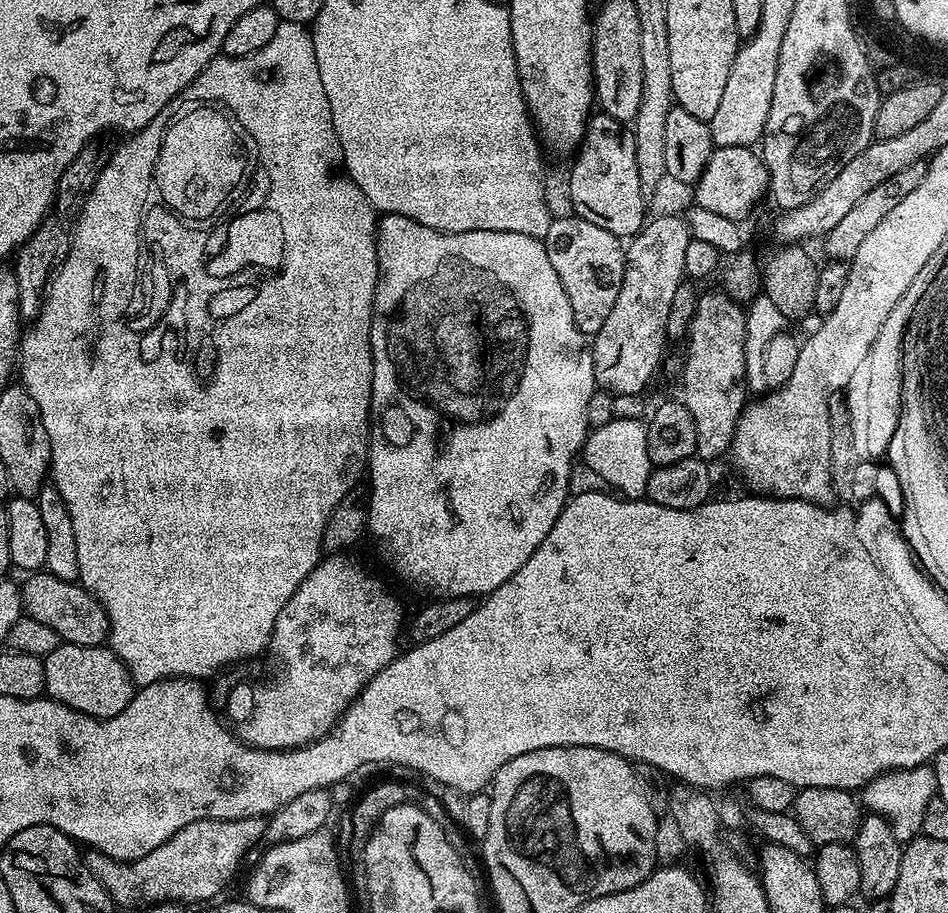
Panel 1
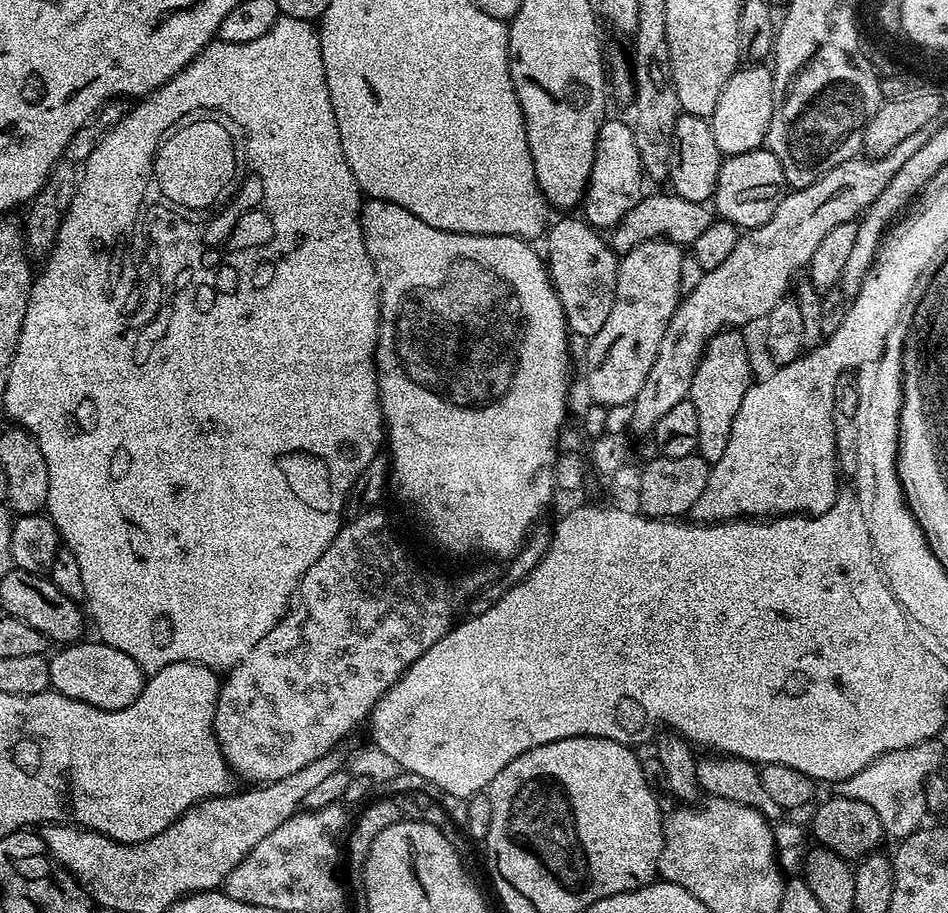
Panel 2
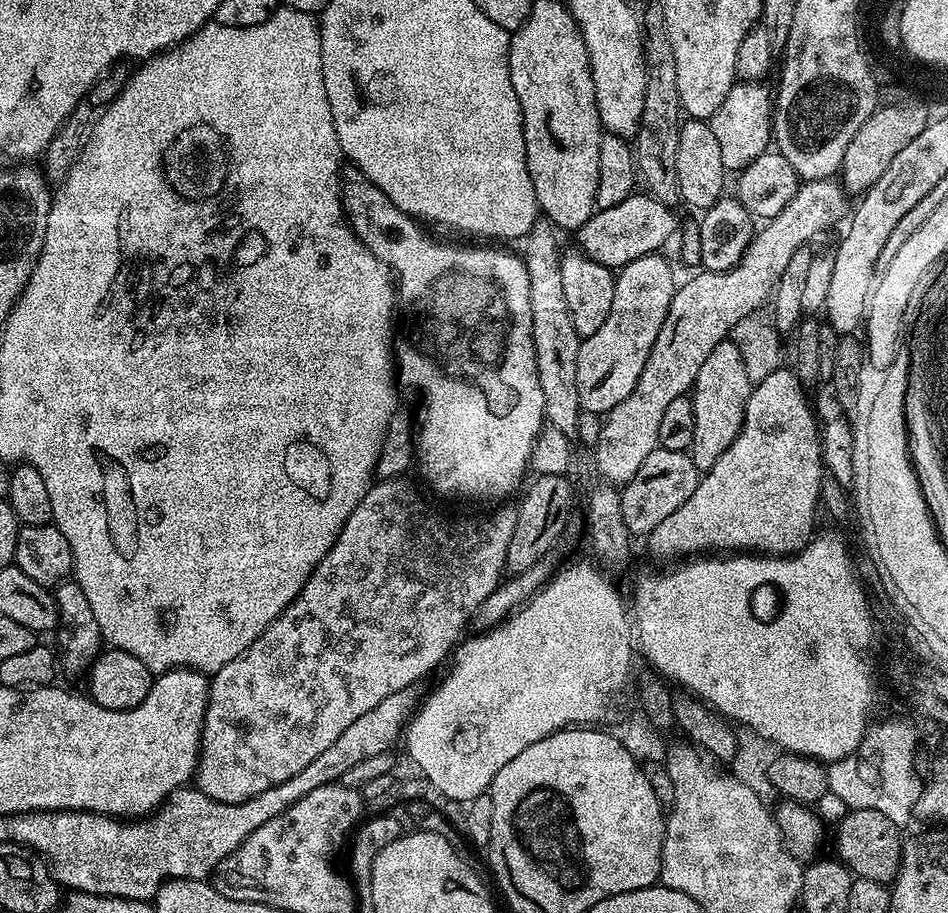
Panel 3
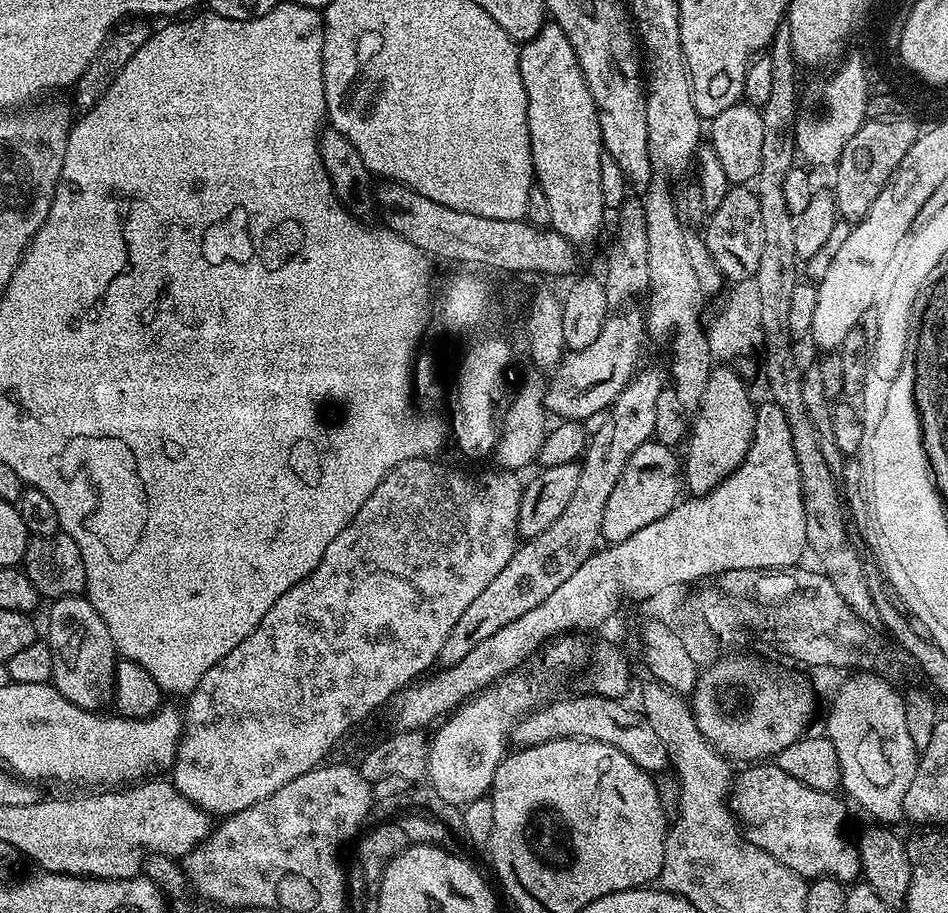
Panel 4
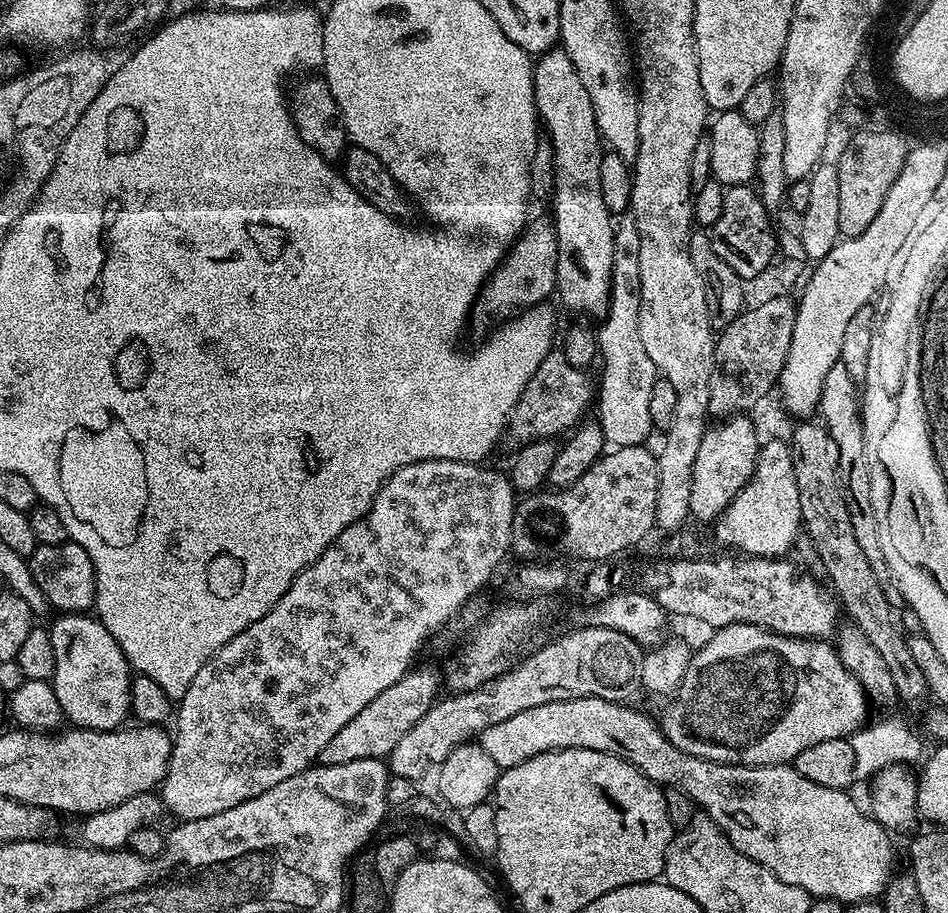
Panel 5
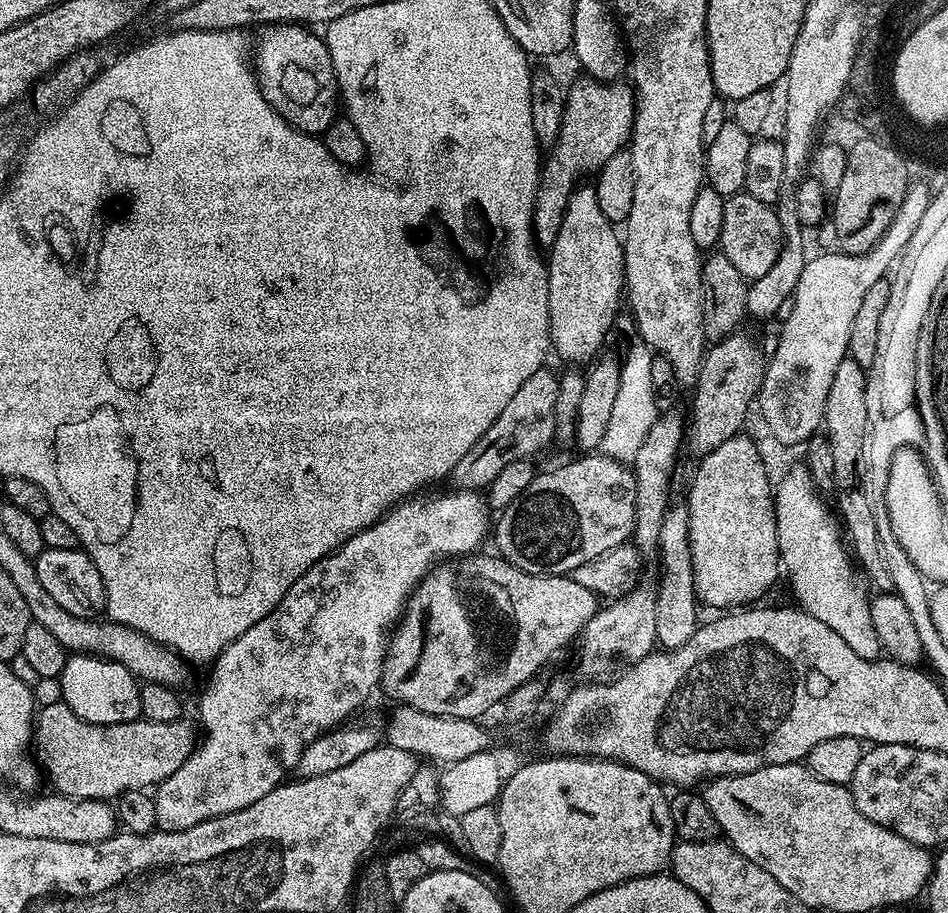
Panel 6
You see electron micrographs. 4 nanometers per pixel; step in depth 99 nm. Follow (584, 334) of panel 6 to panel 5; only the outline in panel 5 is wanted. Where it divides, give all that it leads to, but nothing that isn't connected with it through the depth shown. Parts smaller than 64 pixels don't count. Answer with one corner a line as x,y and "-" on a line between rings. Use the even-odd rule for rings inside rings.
557,46
551,48
548,52
539,53
538,59
534,64
535,72
533,74
533,92
536,99
536,113
539,116
539,123
546,129
546,139
554,146
554,166
556,167
556,191
552,193
550,207
551,219
556,225
556,237
558,238
558,274
556,275
556,291
555,295
560,296
560,300
572,312
577,312
577,317
588,318
584,316
596,316
602,318
608,313
608,300
611,298
610,282
612,281
612,273
616,267
616,230
614,227
613,213
608,211
606,201
602,198
602,178
598,178
598,170
602,166
602,141
600,131
596,125
596,111
590,102
590,94
586,94
586,86
582,86
582,78
578,78
578,70
574,66
574,62
570,62
570,58
565,54
563,47

